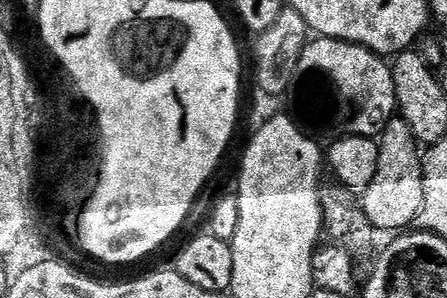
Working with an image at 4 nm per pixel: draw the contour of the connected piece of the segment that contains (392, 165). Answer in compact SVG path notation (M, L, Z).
M394 118L379 137L380 157L374 178L363 189L362 205L370 222L381 233L396 234L417 223L424 202L424 166L418 141L402 118Z

